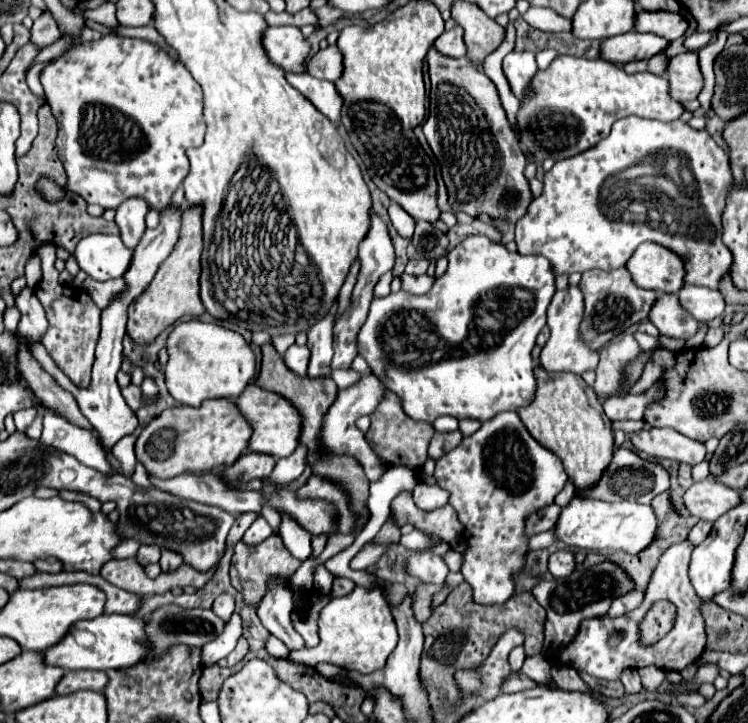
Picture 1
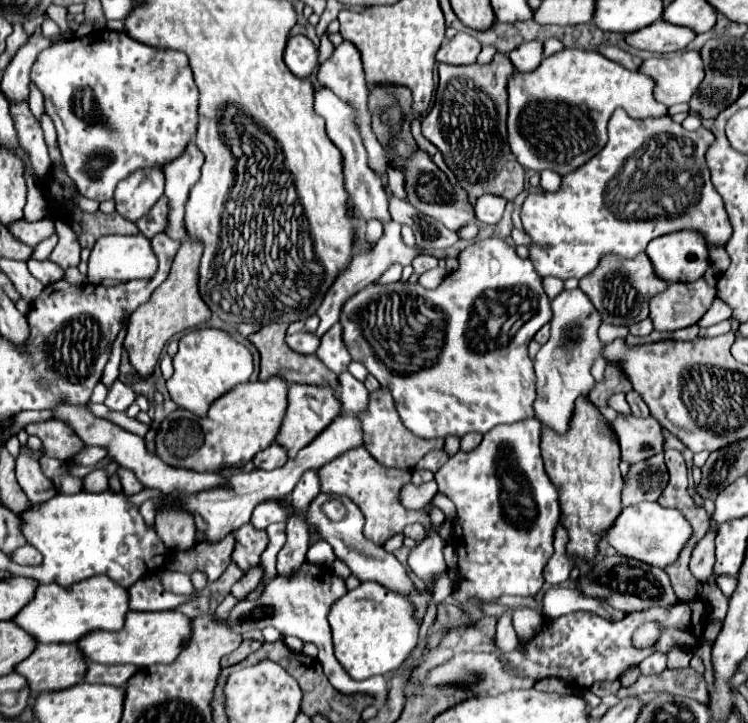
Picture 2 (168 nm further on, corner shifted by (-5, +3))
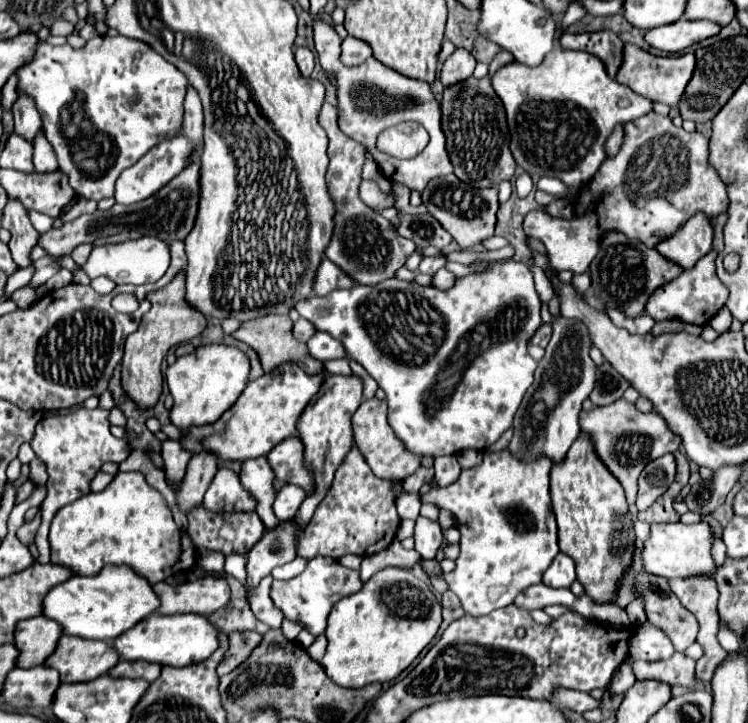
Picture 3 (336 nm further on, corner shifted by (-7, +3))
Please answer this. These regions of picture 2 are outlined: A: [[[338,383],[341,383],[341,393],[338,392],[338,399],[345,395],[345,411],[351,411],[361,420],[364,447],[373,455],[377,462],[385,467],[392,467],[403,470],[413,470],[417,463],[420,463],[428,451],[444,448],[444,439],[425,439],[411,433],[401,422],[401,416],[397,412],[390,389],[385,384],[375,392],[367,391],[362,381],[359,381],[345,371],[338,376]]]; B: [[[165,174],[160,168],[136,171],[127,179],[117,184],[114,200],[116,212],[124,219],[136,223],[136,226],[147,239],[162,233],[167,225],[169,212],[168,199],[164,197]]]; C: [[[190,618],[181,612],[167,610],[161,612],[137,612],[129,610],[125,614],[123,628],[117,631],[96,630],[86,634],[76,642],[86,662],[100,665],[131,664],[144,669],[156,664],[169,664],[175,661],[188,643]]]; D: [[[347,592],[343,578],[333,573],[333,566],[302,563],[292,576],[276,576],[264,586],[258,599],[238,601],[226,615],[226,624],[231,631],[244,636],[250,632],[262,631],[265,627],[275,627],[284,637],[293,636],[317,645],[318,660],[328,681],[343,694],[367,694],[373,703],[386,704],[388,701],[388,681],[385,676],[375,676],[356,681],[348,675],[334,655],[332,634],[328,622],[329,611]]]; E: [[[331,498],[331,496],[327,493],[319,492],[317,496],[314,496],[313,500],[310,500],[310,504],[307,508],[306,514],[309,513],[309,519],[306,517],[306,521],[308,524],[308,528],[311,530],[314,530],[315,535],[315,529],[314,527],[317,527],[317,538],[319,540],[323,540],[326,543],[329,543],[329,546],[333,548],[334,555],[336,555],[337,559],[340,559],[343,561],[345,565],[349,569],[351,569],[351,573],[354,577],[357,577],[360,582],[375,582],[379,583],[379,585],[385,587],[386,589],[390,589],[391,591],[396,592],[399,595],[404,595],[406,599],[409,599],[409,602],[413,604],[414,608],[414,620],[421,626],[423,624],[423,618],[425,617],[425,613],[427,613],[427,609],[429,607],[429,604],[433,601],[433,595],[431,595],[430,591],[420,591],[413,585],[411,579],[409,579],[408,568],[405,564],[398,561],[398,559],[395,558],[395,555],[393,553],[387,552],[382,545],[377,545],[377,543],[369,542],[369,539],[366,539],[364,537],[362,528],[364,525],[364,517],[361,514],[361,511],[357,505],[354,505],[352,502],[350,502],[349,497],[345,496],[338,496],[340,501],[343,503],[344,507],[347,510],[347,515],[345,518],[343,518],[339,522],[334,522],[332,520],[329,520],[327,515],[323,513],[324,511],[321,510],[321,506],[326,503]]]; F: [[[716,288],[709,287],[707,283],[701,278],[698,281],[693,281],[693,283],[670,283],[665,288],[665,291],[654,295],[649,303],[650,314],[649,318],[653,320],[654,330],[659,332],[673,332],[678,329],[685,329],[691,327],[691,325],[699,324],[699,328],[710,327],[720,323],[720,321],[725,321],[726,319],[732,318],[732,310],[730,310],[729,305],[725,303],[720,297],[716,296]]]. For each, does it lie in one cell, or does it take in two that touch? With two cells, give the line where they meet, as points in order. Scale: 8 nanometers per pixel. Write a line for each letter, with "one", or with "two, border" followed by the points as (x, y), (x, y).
A: two, border (370, 392), (366, 410), (355, 415)
B: two, border (163, 196), (150, 209), (135, 222)
C: one
D: one
E: one
F: two, border (715, 295), (707, 309), (698, 323)

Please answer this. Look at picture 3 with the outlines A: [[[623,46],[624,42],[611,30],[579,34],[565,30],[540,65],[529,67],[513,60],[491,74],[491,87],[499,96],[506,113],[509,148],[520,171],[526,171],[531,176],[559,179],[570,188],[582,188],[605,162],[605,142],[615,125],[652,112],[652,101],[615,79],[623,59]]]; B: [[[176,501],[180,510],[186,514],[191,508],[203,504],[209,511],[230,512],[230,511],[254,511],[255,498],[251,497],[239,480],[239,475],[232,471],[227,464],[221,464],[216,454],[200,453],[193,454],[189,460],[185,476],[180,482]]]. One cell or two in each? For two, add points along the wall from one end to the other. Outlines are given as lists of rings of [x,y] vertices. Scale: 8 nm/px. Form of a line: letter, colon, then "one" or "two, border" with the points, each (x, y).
A: two, border (556, 45), (594, 54), (603, 63), (605, 71), (614, 78)
B: two, border (221, 464), (216, 468), (201, 499), (202, 503)

